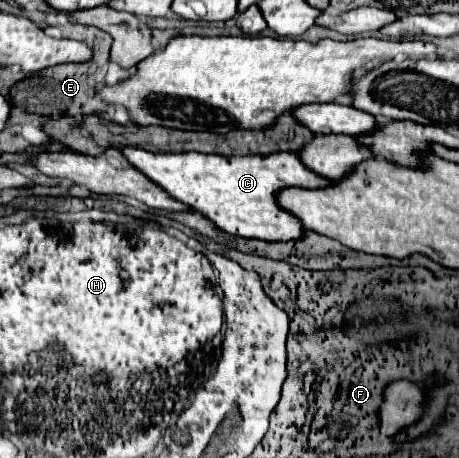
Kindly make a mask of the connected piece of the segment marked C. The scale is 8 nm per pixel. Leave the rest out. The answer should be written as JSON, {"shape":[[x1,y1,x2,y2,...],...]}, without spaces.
{"shape":[[125,146,119,148,125,160,145,174,151,182,163,188,171,198,187,204,193,212,209,218,219,230,259,240,293,240,299,238,303,228,301,222,289,212,281,210,275,202,275,192,287,186,321,188,327,186,327,178,307,174,293,152,273,152,267,156,219,156,201,152,179,152,179,154,153,154,141,148]]}

